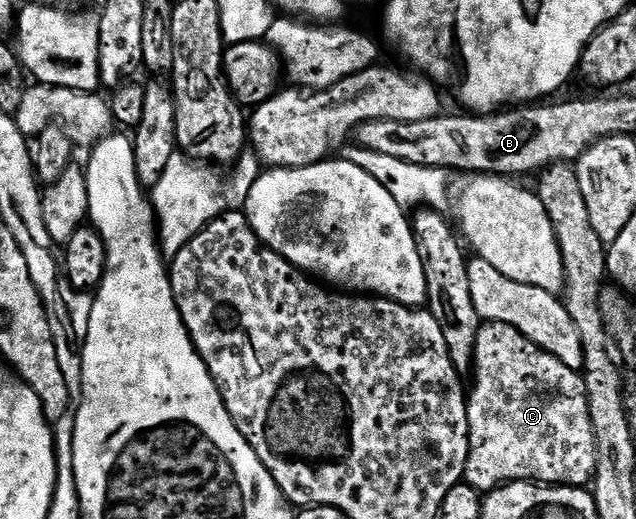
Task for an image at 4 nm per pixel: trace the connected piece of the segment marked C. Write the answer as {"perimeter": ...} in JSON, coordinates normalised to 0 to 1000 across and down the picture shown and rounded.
{"perimeter":[[[766,620],[750,644],[745,724],[747,742],[742,748],[739,742],[734,765],[737,875],[733,931],[764,952],[807,925],[862,936],[923,936],[934,927],[939,867],[932,813],[926,805],[923,734],[906,711],[888,705],[888,697],[825,651],[825,644],[807,628]]]}

